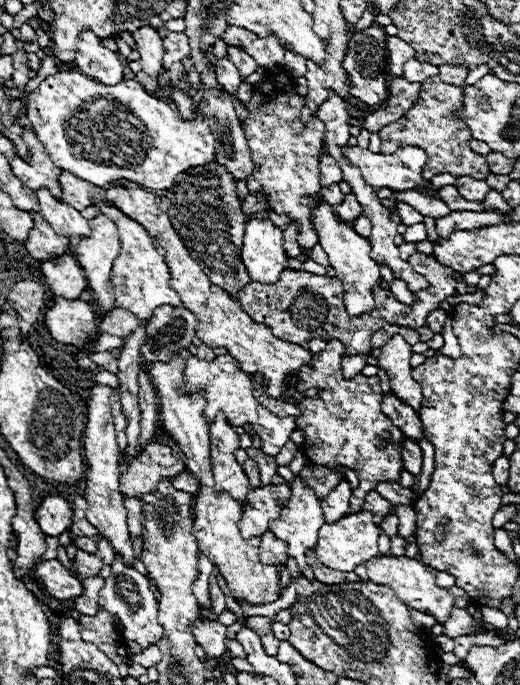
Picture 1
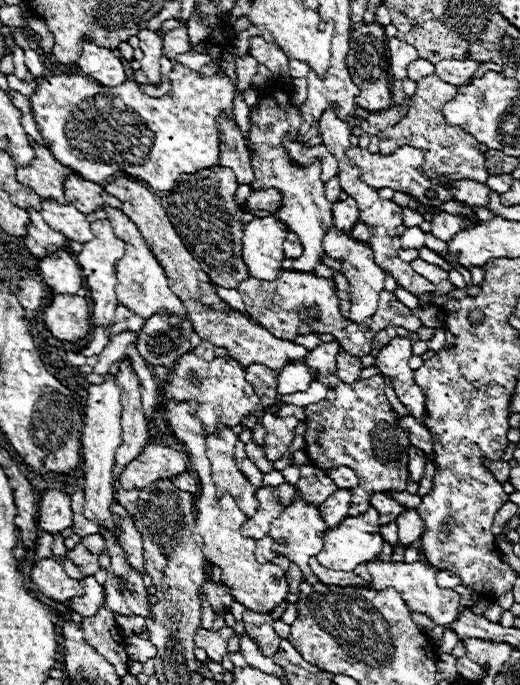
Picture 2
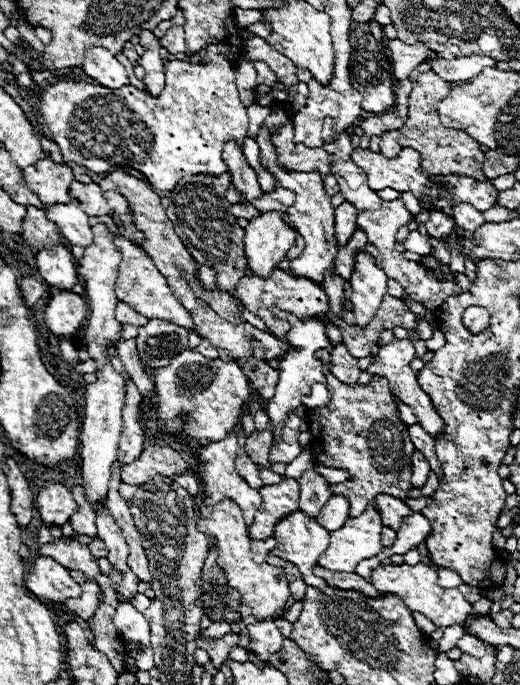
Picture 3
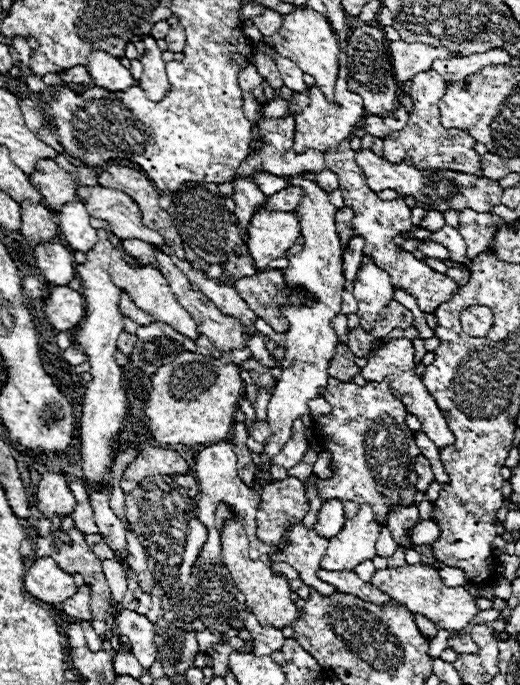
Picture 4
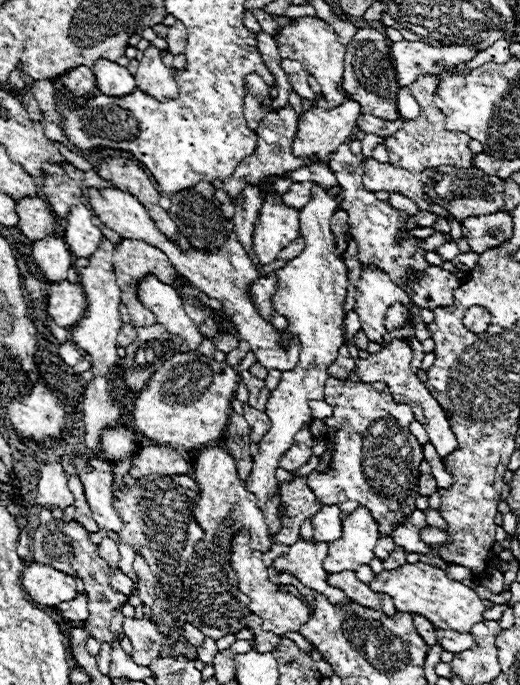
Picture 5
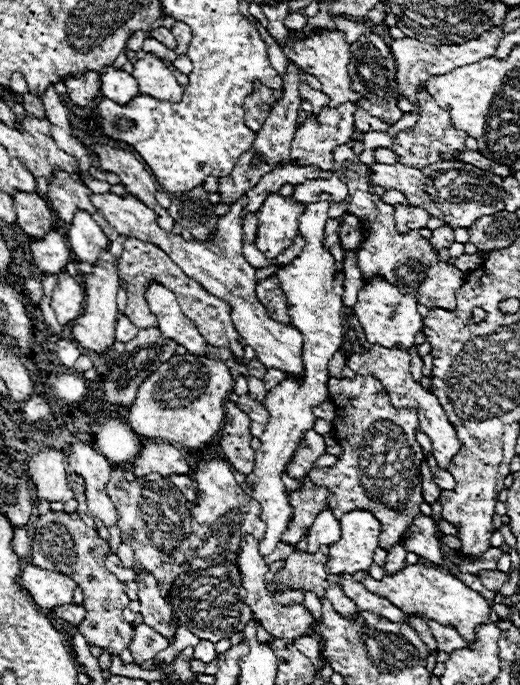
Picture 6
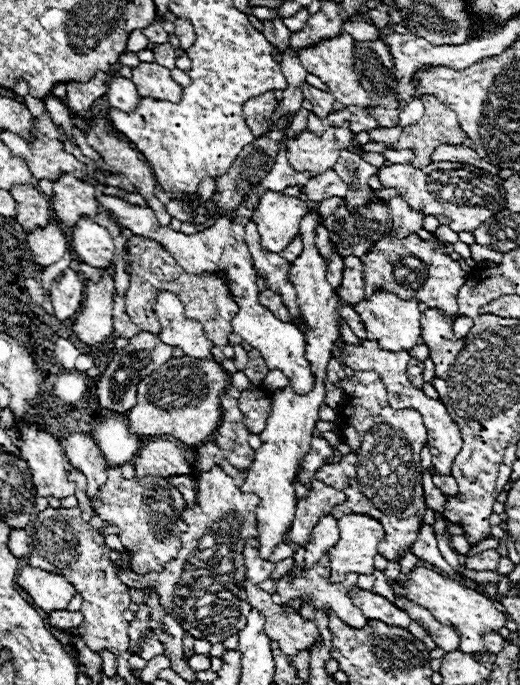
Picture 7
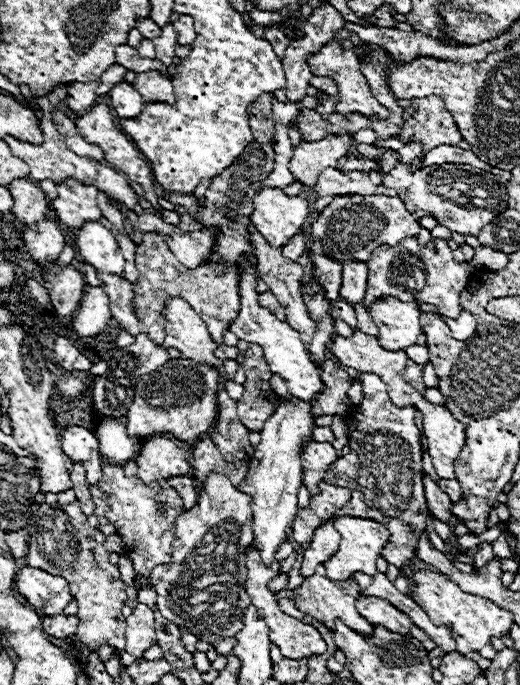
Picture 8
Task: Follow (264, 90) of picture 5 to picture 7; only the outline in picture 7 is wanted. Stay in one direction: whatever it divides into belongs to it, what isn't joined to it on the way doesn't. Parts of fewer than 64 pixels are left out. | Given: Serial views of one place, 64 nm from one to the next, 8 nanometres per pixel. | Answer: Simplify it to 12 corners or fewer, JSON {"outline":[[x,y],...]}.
{"outline":[[274,92],[250,98],[244,116],[256,138],[270,130]]}

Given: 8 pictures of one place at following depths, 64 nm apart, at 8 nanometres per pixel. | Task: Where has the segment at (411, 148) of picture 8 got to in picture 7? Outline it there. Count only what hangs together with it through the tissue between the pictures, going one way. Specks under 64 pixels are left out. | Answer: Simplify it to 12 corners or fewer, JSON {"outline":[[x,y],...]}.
{"outline":[[386,150],[384,158],[392,164],[408,164],[412,150]]}

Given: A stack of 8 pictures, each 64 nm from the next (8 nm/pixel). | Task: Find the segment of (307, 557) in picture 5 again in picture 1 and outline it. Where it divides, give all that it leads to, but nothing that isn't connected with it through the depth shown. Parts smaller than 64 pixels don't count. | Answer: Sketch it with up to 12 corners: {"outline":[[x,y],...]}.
{"outline":[[300,478],[290,484],[270,532],[286,552],[314,580],[306,550],[318,544],[324,514],[312,488]]}

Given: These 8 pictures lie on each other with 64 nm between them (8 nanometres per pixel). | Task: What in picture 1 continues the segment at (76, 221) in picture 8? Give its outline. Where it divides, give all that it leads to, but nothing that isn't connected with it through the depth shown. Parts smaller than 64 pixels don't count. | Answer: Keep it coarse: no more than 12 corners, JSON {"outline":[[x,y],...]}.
{"outline":[[24,132],[30,162],[10,160],[14,176],[34,192],[62,198],[60,174],[46,148]]}

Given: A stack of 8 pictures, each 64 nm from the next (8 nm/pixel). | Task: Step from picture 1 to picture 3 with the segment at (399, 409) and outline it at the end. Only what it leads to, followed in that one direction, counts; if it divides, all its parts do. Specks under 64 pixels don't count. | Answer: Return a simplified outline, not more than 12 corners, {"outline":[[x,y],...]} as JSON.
{"outline":[[418,424],[410,426],[416,450],[424,454],[430,468],[442,478],[434,440]]}

